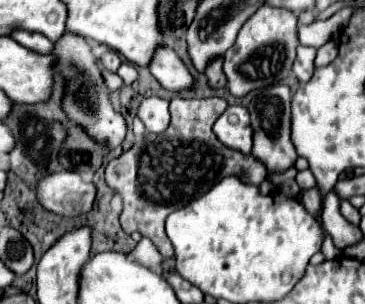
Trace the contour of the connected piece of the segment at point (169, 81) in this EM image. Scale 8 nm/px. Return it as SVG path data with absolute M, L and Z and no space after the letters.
M160 46L156 50L150 72L166 90L182 92L182 90L194 90L196 88L194 76L186 68L186 64L180 60L180 56L168 46Z

